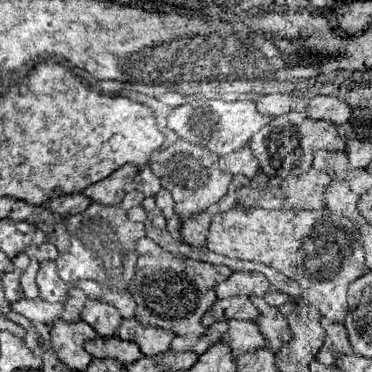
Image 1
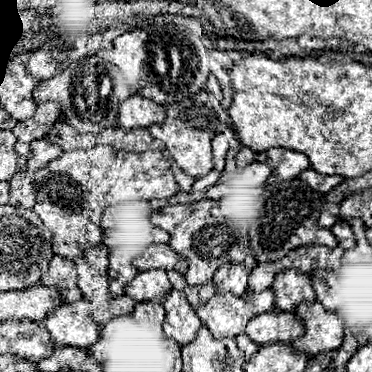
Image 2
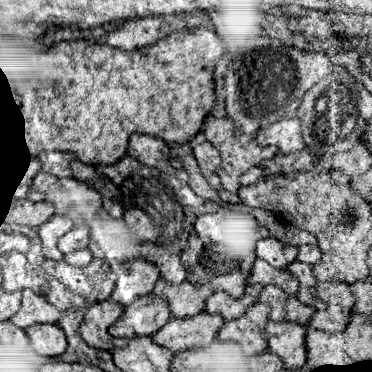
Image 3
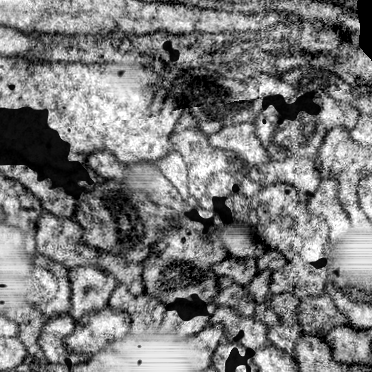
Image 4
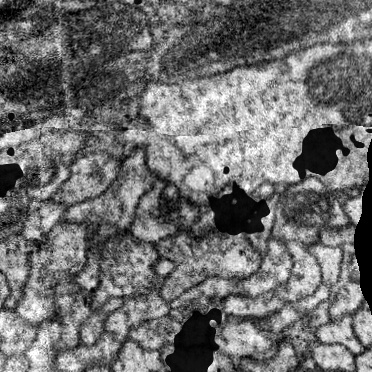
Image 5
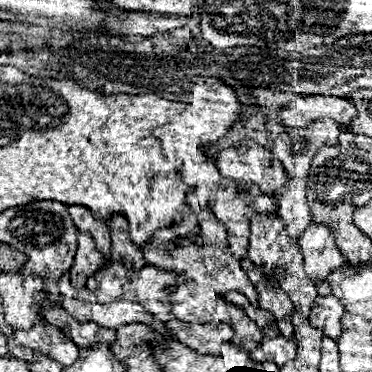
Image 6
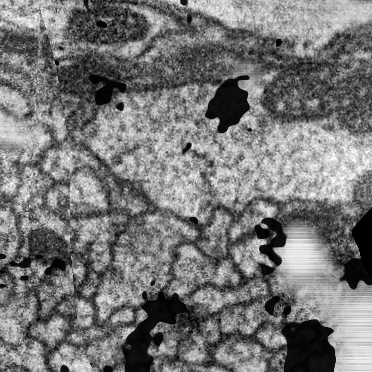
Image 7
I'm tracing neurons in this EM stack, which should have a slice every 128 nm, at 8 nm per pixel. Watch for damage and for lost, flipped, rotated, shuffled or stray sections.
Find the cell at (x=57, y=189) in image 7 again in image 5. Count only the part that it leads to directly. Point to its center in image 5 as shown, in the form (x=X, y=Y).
(x=115, y=209)

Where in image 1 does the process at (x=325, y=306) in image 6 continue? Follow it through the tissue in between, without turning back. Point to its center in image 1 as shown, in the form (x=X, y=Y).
(x=337, y=342)

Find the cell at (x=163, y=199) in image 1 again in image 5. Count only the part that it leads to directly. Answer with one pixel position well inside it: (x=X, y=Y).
(x=151, y=224)

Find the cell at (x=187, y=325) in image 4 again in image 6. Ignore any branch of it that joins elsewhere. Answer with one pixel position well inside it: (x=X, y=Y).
(x=183, y=363)

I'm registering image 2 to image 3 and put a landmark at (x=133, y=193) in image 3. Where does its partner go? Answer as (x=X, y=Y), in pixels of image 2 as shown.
(x=304, y=206)

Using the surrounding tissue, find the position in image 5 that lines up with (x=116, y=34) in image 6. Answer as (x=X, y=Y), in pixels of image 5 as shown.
(x=246, y=4)

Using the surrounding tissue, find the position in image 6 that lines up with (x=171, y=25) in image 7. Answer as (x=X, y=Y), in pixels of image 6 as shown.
(x=175, y=51)

